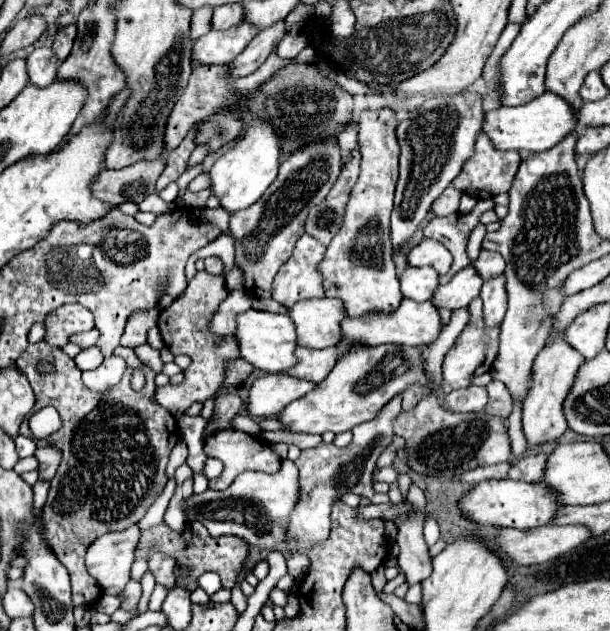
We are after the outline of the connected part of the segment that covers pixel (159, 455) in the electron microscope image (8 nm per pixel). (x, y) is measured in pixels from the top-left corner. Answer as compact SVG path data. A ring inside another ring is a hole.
M44 340L38 344L30 344L22 352L22 356L16 360L16 366L28 376L30 386L36 394L34 410L40 410L42 406L50 404L60 412L60 418L62 418L62 428L58 432L44 438L44 442L42 442L42 438L36 438L34 442L38 448L46 446L46 444L54 444L62 450L62 464L60 464L56 476L52 478L48 500L46 500L46 506L42 508L42 536L46 538L46 544L50 546L54 556L68 568L68 574L72 580L72 604L74 606L94 604L100 598L100 586L94 582L94 578L88 574L88 570L84 566L84 554L86 554L88 546L102 534L126 530L144 518L146 510L162 494L162 490L168 482L164 468L166 468L170 450L180 440L180 430L178 430L176 418L166 408L156 408L158 404L154 404L150 400L156 390L156 386L154 386L156 372L150 366L146 366L144 362L140 362L140 358L136 356L136 352L132 348L118 346L114 350L114 356L120 356L126 360L126 372L124 372L122 382L106 396L100 396L100 394L88 390L82 384L80 370L74 364L74 360L68 358L60 348L54 348L54 346L46 344ZM42 362L50 362L54 366L54 370L46 372L46 374L38 372L38 364L42 364ZM134 364L140 364L146 374L146 386L140 392L134 392L128 384L128 372L134 368Z

